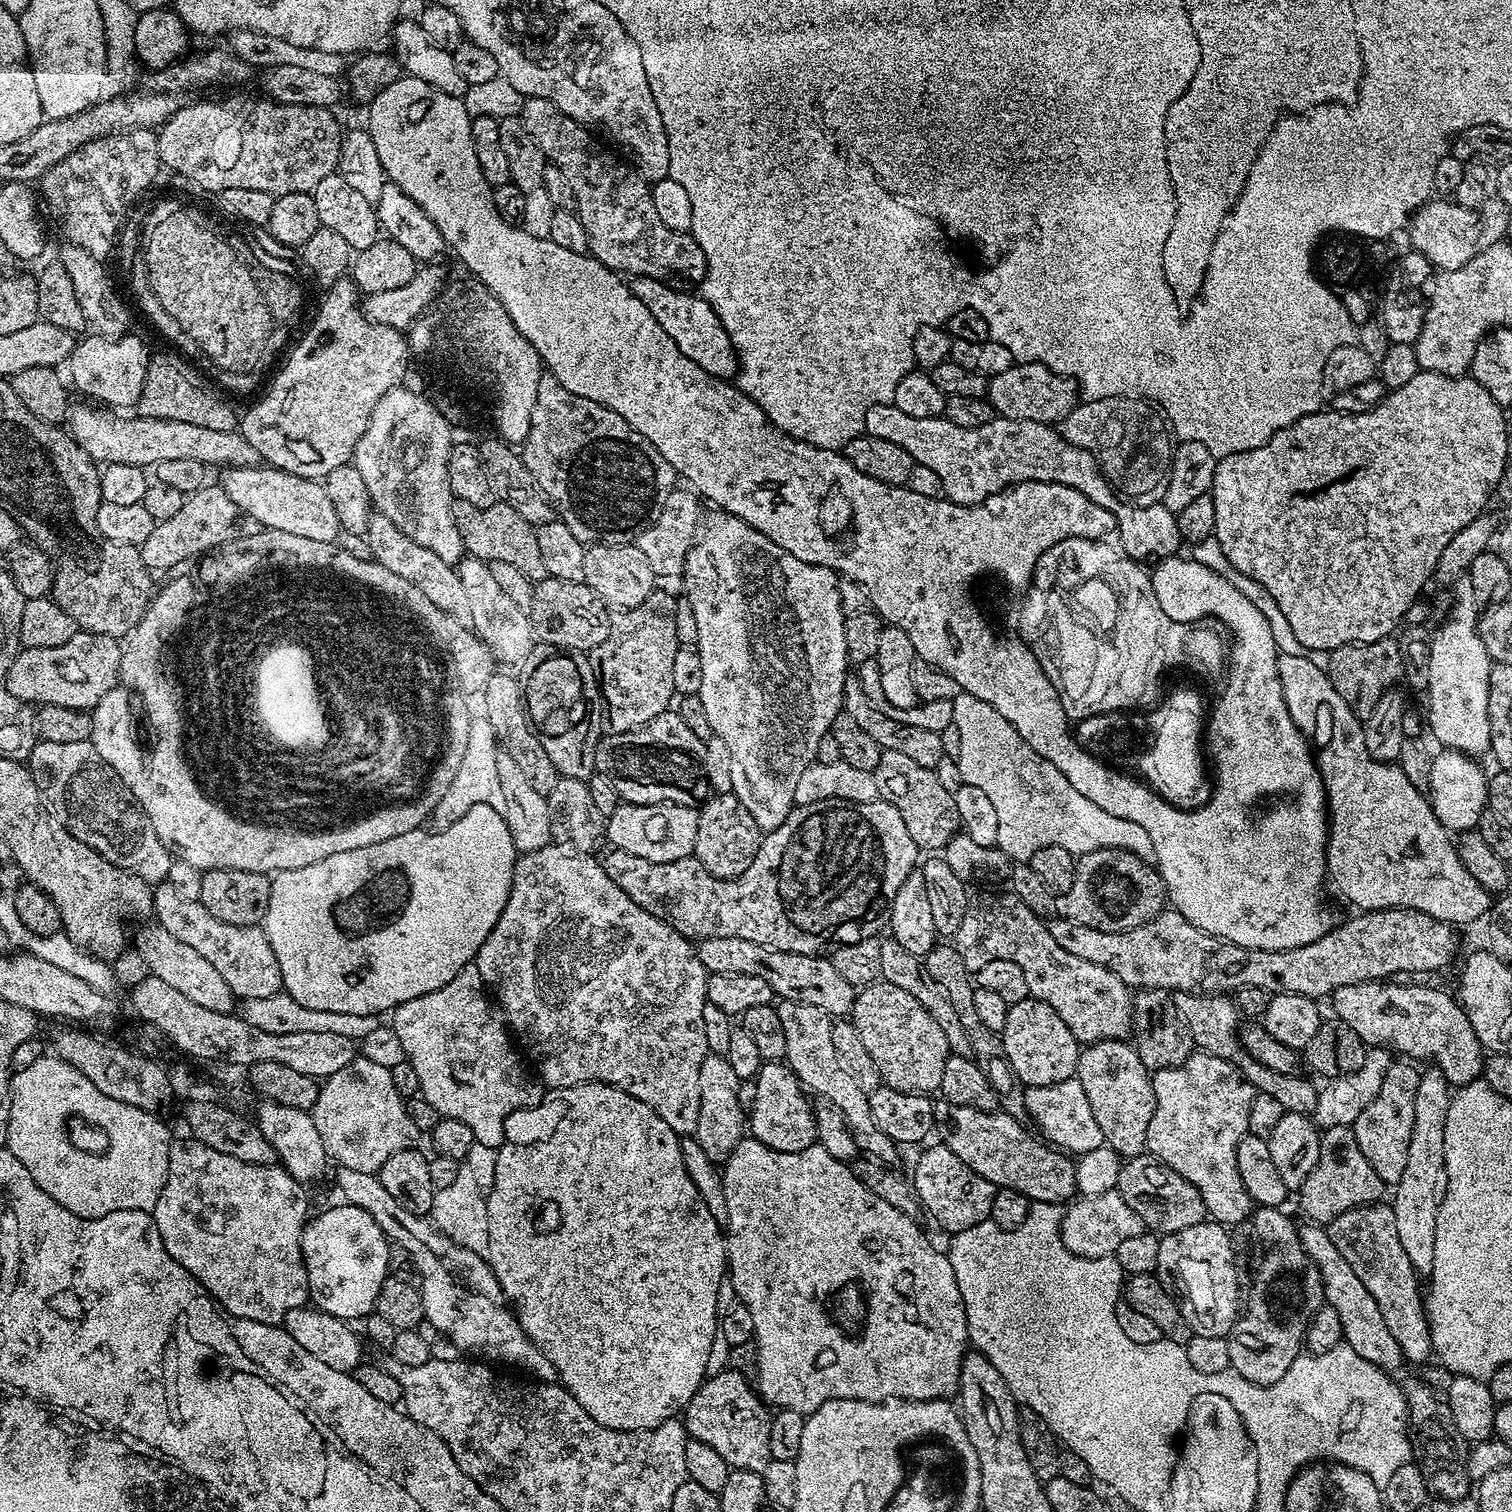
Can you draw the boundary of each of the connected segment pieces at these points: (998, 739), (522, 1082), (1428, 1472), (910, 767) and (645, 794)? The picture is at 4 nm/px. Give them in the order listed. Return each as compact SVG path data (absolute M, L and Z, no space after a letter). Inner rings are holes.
M962 691L951 701L954 706L952 722L962 734L962 750L958 757L960 773L965 784L978 786L989 796L998 814L996 847L1001 848L1012 861L1031 861L1033 854L1042 850L1042 846L1062 846L1062 850L1070 850L1077 858L1105 846L1124 848L1136 856L1145 858L1152 856L1150 838L1146 830L1138 826L1138 822L1118 818L1118 814L1109 812L1107 807L1094 806L1090 798L1082 798L1082 794L1078 794L1078 790L1074 790L1074 786L1066 782L1066 774L1062 774L1058 766L1046 762L1042 754L1030 750L1030 746L1021 738L1018 730L1014 730L1014 726L1010 726L1010 722L1006 722L1006 718L1002 718L1002 714L994 710L994 706L982 702L982 698L974 698L974 694Z
M475 963L468 964L462 970L458 970L458 974L454 978L450 978L450 982L446 982L446 986L442 986L430 994L422 994L422 998L410 998L410 1002L402 1002L391 1013L390 1019L392 1019L390 1020L390 1026L394 1030L394 1034L398 1034L398 1042L402 1042L404 1059L408 1060L410 1066L414 1066L414 1070L418 1073L418 1082L420 1083L419 1095L424 1096L426 1102L430 1102L430 1106L434 1106L434 1110L438 1110L441 1118L466 1122L466 1126L470 1126L470 1130L474 1134L476 1143L499 1149L506 1139L504 1127L510 1118L510 1114L514 1114L523 1108L532 1108L544 1096L545 1089L542 1087L541 1081L534 1078L533 1073L526 1067L525 1061L522 1059L513 1037L510 1035L510 1029L502 1015L501 1009L490 999L489 989L485 985L482 974L476 969Z
M1420 1380L1403 1381L1402 1391L1404 1399L1408 1401L1408 1440L1412 1443L1412 1460L1422 1470L1422 1478L1426 1482L1429 1493L1433 1497L1441 1496L1444 1502L1461 1500L1469 1495L1470 1481L1468 1478L1468 1449L1470 1447L1467 1440L1458 1434L1458 1426L1454 1426L1454 1414L1450 1414L1450 1406L1443 1395L1440 1396L1428 1384L1423 1384Z
M883 750L872 777L878 786L879 799L902 814L902 822L906 822L906 830L910 830L910 838L914 838L917 849L924 851L925 848L928 854L939 853L961 831L952 792L938 782L933 769L918 766L918 762L913 762L906 754L898 754L898 750Z
M669 710L658 714L658 718L654 718L649 724L643 724L640 728L635 728L629 732L612 732L611 734L601 735L598 746L596 747L596 772L601 776L610 778L610 782L614 782L616 792L619 794L621 801L629 804L690 804L699 805L708 799L710 789L708 787L708 777L704 775L704 745L705 741L698 738L698 734L694 734L694 730L690 730L690 726L686 726L686 722L682 722L679 711Z

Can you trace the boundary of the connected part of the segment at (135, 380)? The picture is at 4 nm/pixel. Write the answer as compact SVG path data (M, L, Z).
M99 334L88 335L83 337L85 340L81 344L79 341L73 347L72 355L66 361L71 387L76 387L89 401L99 402L109 409L135 409L142 398L142 382L146 382L150 349L133 334L115 338Z

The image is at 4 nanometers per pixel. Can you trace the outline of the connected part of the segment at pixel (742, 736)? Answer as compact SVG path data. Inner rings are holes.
M723 510L713 511L713 516L706 520L706 527L701 531L697 541L692 545L690 554L684 563L682 583L686 591L686 599L694 610L694 622L698 622L698 638L696 649L702 658L702 690L699 697L702 707L706 709L706 719L712 727L712 734L722 738L730 750L730 778L732 779L732 795L750 810L756 825L764 832L772 832L786 818L794 807L794 790L798 787L798 778L814 763L818 742L822 742L822 734L831 732L834 718L841 715L844 706L844 679L850 675L850 661L846 650L846 634L844 633L843 608L840 605L840 585L837 573L828 568L814 566L794 558L790 550L782 550L778 542L770 542L766 534L754 530L742 518L732 516Z

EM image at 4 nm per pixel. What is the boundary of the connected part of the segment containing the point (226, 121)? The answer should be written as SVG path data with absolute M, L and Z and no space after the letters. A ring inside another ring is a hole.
M232 96L229 100L200 100L197 104L185 103L165 124L160 125L156 132L158 142L158 154L161 165L172 172L177 172L184 182L189 185L196 185L203 189L211 189L215 194L219 194L227 188L237 188L238 190L262 190L262 194L271 196L285 196L286 194L298 194L306 192L311 194L322 182L322 178L333 175L340 166L340 141L342 139L342 127L336 121L337 113L331 108L322 106L298 106L297 104L279 104L267 98L255 100L252 96Z

